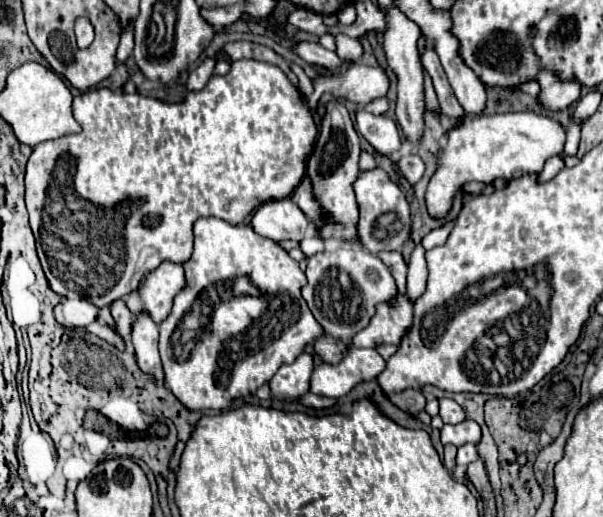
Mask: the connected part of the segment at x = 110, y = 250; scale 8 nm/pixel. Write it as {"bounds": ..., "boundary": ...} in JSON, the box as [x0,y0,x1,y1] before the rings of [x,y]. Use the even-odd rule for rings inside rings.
{"bounds":[25,59,317,309],"boundary":[[[253,59],[231,61],[231,69],[227,75],[213,75],[201,91],[189,93],[187,99],[181,103],[163,103],[153,97],[143,97],[139,93],[129,95],[129,93],[115,93],[107,87],[97,87],[73,99],[73,115],[83,129],[79,135],[67,135],[55,141],[45,141],[33,149],[25,171],[25,203],[29,211],[29,223],[37,243],[37,255],[43,273],[47,277],[49,289],[69,299],[85,299],[99,309],[131,293],[139,285],[139,281],[147,275],[147,271],[157,269],[165,259],[173,263],[185,263],[191,257],[191,249],[193,249],[191,227],[199,217],[217,217],[231,225],[239,225],[261,203],[289,197],[293,189],[299,185],[299,181],[305,177],[307,159],[313,151],[313,143],[317,137],[315,121],[309,109],[305,107],[299,91],[287,81],[285,73],[275,65],[253,61]]]}

